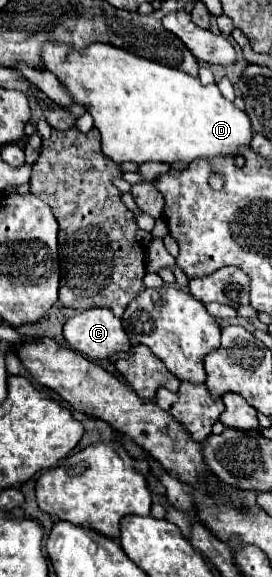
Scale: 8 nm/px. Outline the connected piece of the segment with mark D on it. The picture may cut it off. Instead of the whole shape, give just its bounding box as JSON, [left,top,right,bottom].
[41,41,251,165]

